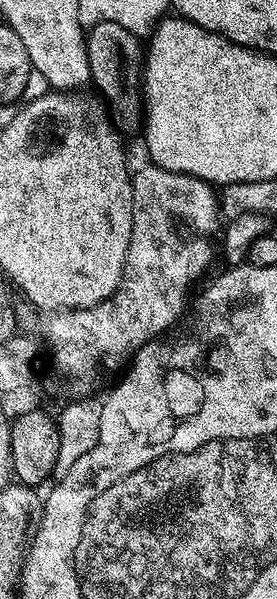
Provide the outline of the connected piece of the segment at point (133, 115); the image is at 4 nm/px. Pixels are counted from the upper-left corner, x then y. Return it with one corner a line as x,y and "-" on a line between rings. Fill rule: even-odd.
99,21
90,26
86,39
91,80
94,88
99,88
100,93
107,100
108,106
106,105
106,108
113,118
116,130
122,131
124,134
126,134
125,132
135,133
135,135
142,134
141,70
145,60
144,42
136,34
121,27
121,23
113,23
112,21

